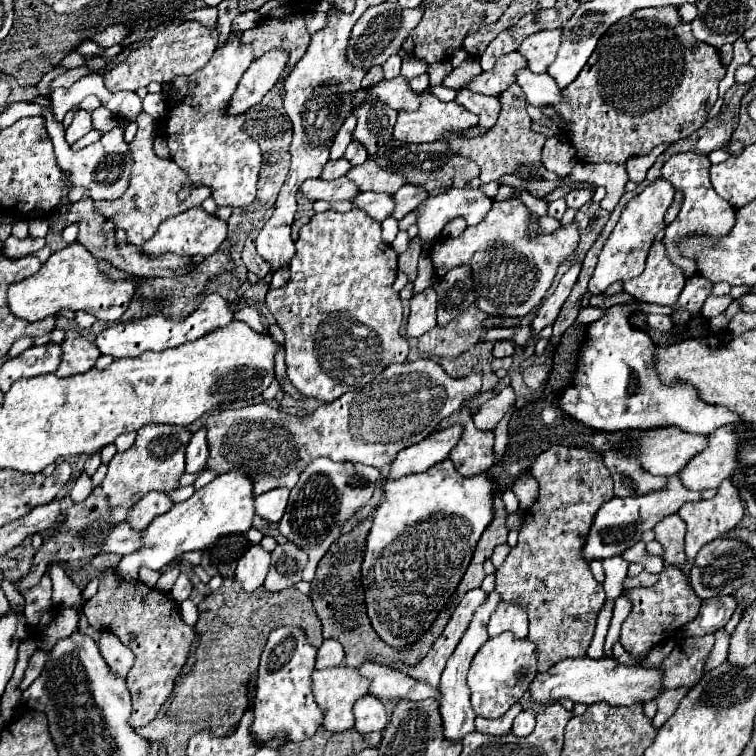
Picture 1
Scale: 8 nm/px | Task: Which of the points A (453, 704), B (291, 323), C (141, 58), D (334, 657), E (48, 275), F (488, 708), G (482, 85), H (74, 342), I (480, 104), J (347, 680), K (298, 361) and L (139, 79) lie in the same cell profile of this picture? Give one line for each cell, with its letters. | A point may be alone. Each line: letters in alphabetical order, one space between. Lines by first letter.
A
B K
C L
D
E
F
G
H
I
J

